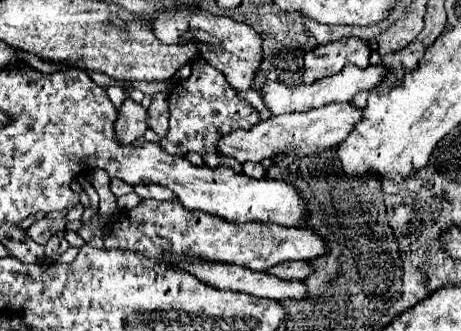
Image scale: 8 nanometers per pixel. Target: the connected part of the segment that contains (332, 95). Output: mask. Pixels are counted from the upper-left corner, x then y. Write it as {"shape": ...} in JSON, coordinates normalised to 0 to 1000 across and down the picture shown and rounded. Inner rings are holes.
{"shape":[[[755,196],[746,202],[738,221],[720,227],[720,233],[703,233],[690,239],[677,257],[651,257],[651,263],[625,263],[612,251],[594,251],[581,245],[573,251],[573,311],[577,323],[590,335],[590,347],[616,347],[616,341],[651,341],[651,335],[672,335],[672,329],[690,329],[703,323],[711,311],[738,311],[738,305],[764,305],[764,293],[781,275],[803,275],[811,263],[820,263],[837,233],[837,202],[833,196],[803,196],[794,208],[781,208],[772,196]]]}

